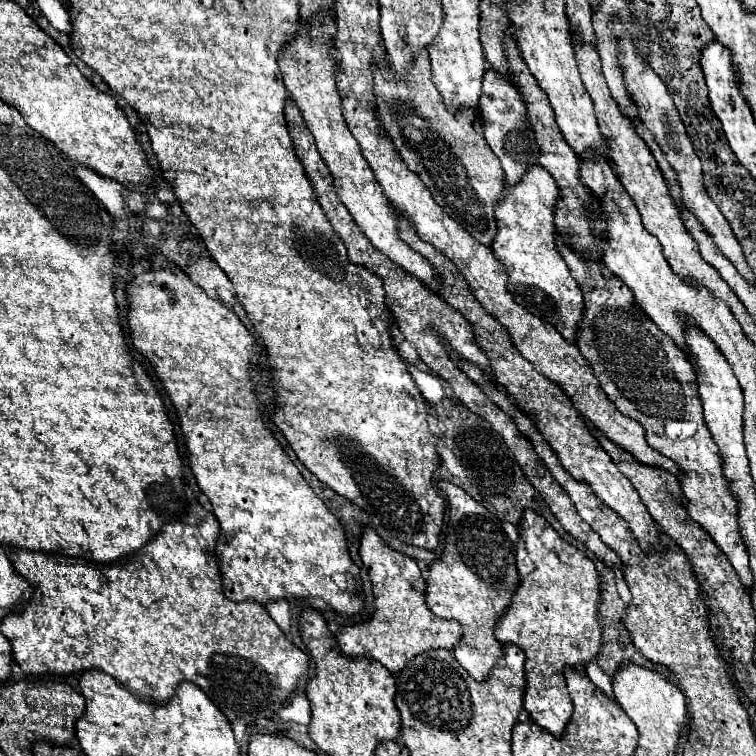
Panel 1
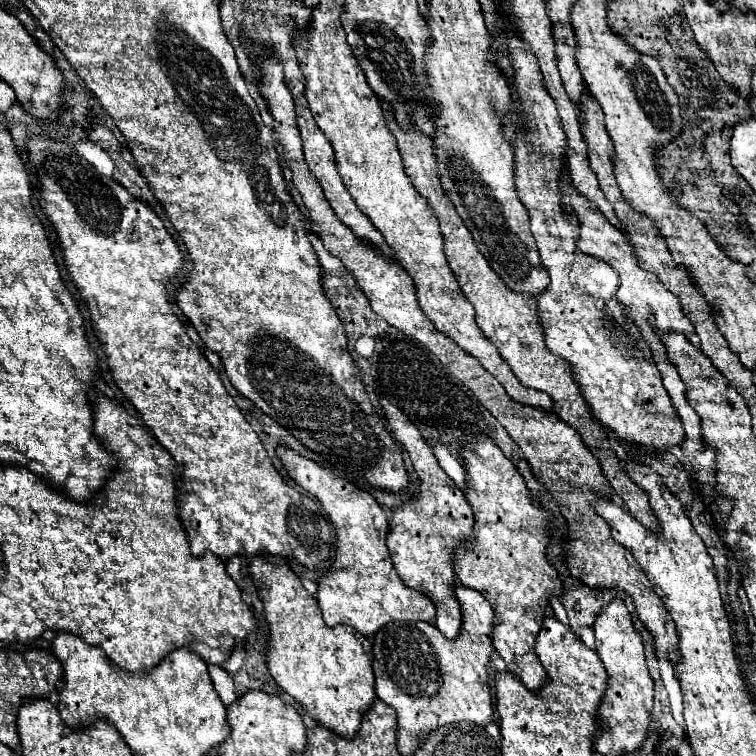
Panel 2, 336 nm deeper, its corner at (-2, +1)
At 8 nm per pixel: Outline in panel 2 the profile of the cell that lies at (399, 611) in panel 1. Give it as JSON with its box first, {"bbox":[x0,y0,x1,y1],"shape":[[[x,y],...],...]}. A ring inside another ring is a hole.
{"bbox":[277,444,435,636],"shape":[[[285,444],[277,446],[277,456],[287,474],[321,502],[335,526],[335,558],[317,584],[317,602],[323,612],[323,620],[329,626],[347,624],[365,636],[375,634],[381,626],[395,620],[435,622],[433,602],[425,594],[407,588],[391,564],[391,556],[385,546],[385,534],[389,532],[387,514],[377,500],[369,492],[359,490],[349,480],[335,476],[331,470],[297,454]]]}

